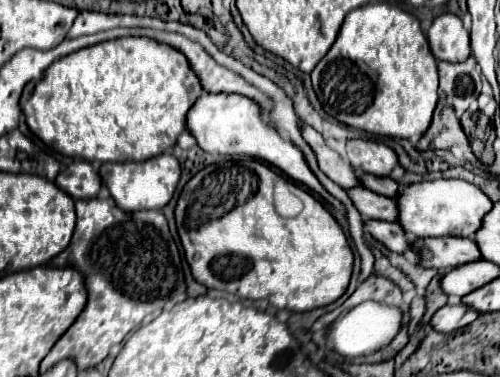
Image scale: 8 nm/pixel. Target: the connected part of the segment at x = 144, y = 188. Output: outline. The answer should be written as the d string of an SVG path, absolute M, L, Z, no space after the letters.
M164 152L156 158L144 162L126 162L126 164L102 164L98 170L102 184L108 188L116 206L122 210L162 210L180 180L180 164L170 152Z

